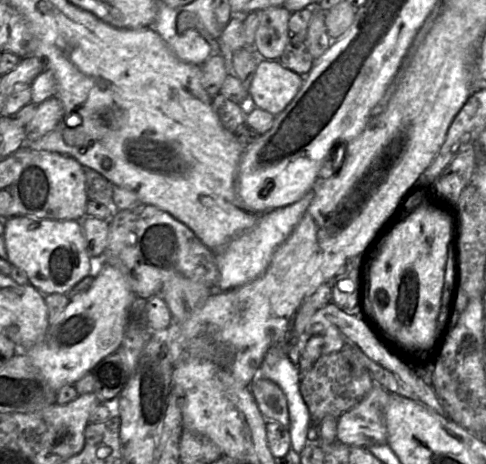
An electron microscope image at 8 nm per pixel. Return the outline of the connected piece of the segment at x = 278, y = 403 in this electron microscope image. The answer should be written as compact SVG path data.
M258 376L249 389L265 419L276 421L288 428L289 411L281 388L270 379Z

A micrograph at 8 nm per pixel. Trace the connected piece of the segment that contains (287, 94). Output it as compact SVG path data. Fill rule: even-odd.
M260 59L249 89L251 105L277 116L294 99L303 81L303 76L284 67L279 60Z

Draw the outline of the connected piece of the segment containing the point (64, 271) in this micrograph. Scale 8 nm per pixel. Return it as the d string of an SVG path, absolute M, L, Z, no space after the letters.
M21 216L3 218L3 221L7 260L12 266L22 269L28 277L28 283L44 295L51 293L66 295L80 280L89 276L92 269L96 270L98 267L97 258L92 258L87 252L80 221Z

